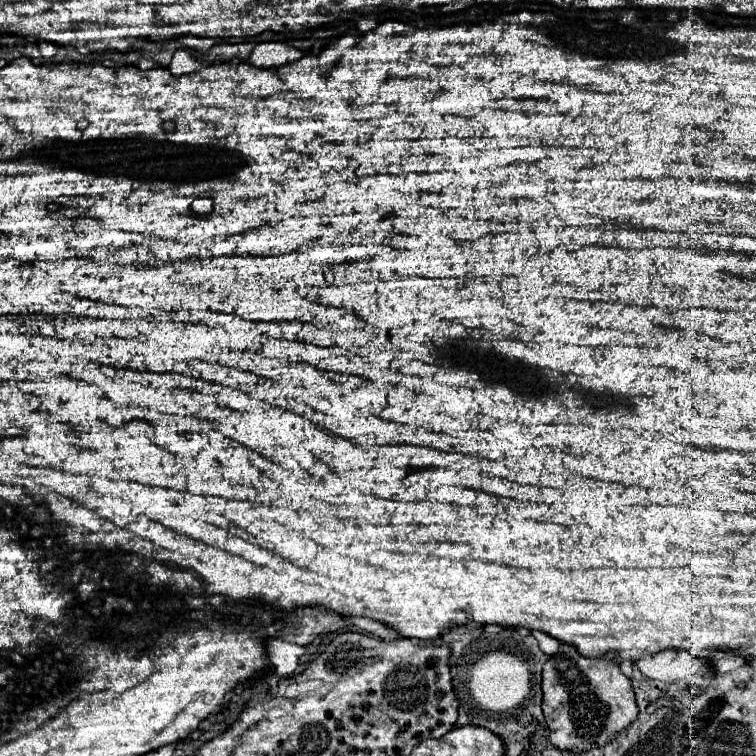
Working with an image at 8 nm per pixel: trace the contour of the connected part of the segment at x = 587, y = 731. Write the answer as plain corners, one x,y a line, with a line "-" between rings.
560,644
558,654
546,660
542,692
542,710
550,728
550,742
560,750
590,750
592,746
600,746
622,728
630,726
638,714
630,678
622,674
620,664
608,656
584,658
570,644

